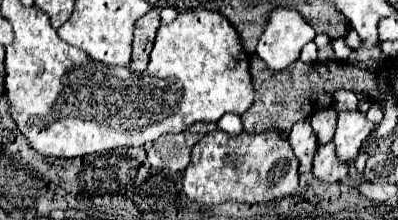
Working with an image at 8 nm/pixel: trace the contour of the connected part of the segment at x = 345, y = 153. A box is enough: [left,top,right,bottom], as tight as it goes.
[335,110,379,164]

